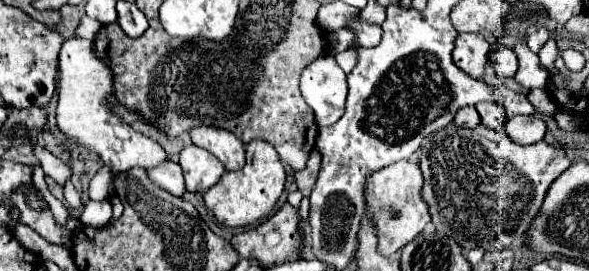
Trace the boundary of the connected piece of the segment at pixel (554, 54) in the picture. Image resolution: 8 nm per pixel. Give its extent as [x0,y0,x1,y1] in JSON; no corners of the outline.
[538,39,564,74]

